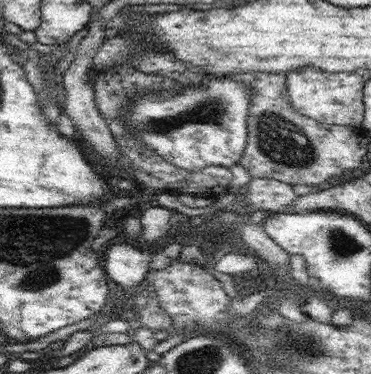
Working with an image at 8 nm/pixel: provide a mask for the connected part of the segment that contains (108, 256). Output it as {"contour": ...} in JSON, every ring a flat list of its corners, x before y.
{"contour":[[123,238,102,254,106,275,120,284,126,293,144,282,154,255,150,251,134,247]]}

